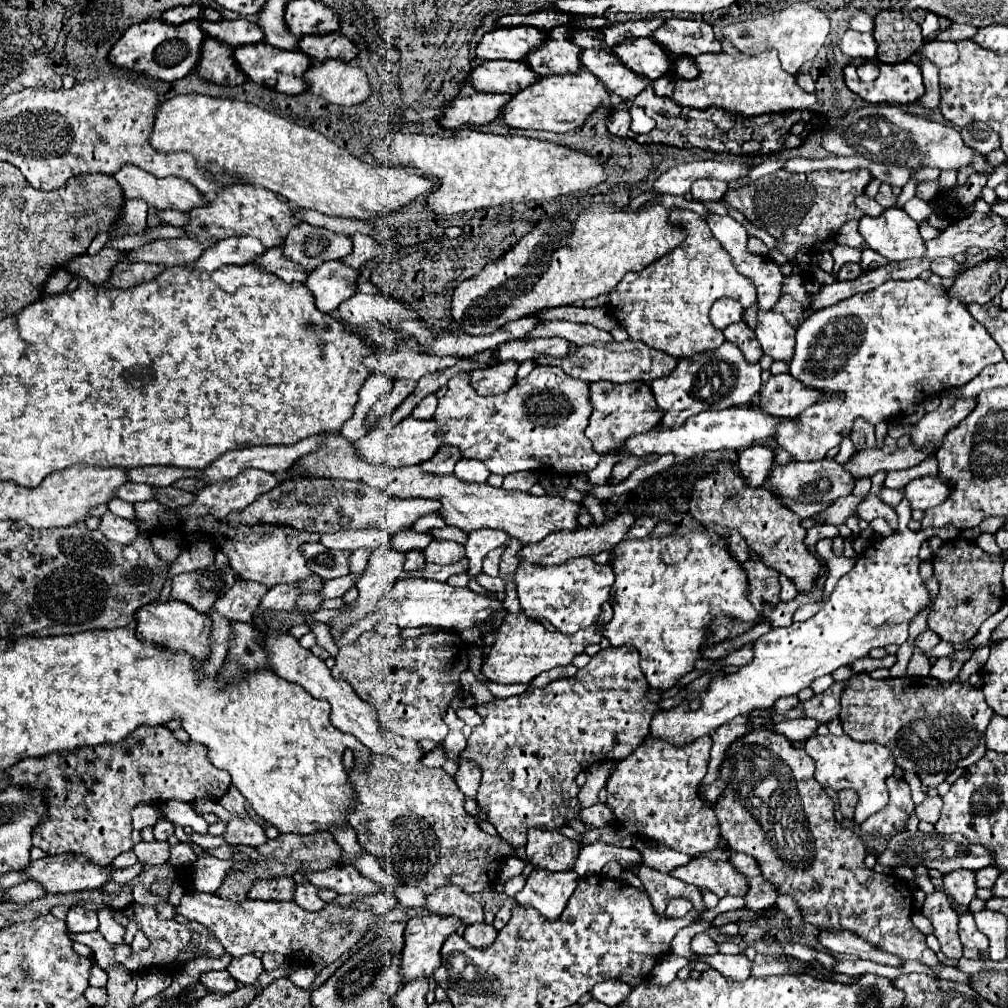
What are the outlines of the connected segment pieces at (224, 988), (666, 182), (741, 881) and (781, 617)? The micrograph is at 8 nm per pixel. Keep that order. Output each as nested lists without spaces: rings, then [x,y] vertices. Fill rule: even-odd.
[[[204,971],[200,973],[200,983],[220,993],[232,993],[236,989],[236,981],[228,971]]]
[[[690,161],[680,163],[672,169],[668,169],[664,175],[660,175],[652,189],[658,195],[688,195],[690,185],[696,179],[718,179],[718,181],[734,181],[738,177],[744,177],[748,173],[750,165],[740,163],[724,163],[724,161]]]
[[[694,857],[688,865],[670,871],[670,875],[682,879],[684,883],[708,889],[718,897],[742,897],[748,891],[744,875],[738,875],[738,871],[734,871],[728,861],[710,861],[706,857]]]
[[[826,571],[822,573],[822,579],[818,581],[816,591],[810,591],[810,593],[806,593],[806,595],[798,595],[798,597],[794,597],[794,599],[788,601],[788,603],[786,603],[786,601],[780,601],[780,603],[774,605],[774,607],[770,607],[770,603],[768,603],[764,615],[768,617],[768,621],[772,623],[772,627],[788,627],[790,621],[792,621],[794,611],[796,611],[800,605],[820,601],[820,599],[822,599],[822,585],[824,585],[824,579],[826,579]]]

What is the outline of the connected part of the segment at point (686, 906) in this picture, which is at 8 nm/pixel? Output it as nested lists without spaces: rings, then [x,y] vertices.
[[[672,899],[666,907],[666,915],[676,919],[676,917],[684,917],[690,909],[692,909],[692,905],[686,899]]]

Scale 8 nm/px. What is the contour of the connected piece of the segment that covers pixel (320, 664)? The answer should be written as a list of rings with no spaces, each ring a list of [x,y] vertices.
[[[266,633],[264,637],[264,645],[270,657],[270,665],[274,667],[274,671],[290,681],[296,683],[300,687],[304,687],[314,699],[324,699],[332,705],[332,725],[342,731],[342,733],[350,733],[354,735],[362,745],[366,745],[372,753],[380,753],[380,755],[390,755],[392,759],[396,759],[398,763],[418,763],[424,757],[424,749],[420,747],[418,741],[414,739],[406,739],[400,735],[394,735],[390,731],[382,731],[382,727],[378,727],[378,715],[374,711],[374,707],[370,707],[370,703],[362,701],[356,691],[346,683],[346,681],[336,681],[330,675],[330,669],[326,667],[326,663],[322,659],[318,659],[316,655],[312,655],[312,651],[304,649],[298,645],[298,641],[290,635],[272,635]]]

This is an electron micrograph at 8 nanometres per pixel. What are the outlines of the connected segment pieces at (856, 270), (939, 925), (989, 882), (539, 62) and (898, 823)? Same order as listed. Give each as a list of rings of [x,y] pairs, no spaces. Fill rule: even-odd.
[[[846,263],[842,265],[842,269],[838,271],[838,279],[846,281],[846,279],[856,279],[862,273],[862,267],[858,263]]]
[[[944,891],[926,895],[924,905],[922,905],[922,915],[932,921],[934,935],[940,941],[942,953],[948,959],[960,959],[962,945],[958,939],[958,915],[950,897]]]
[[[995,866],[984,867],[974,871],[974,879],[978,888],[991,888],[1000,874],[1001,871]]]
[[[570,25],[554,27],[548,33],[548,41],[526,57],[528,65],[538,71],[538,75],[564,75],[580,71],[582,63],[578,63],[578,51],[582,51],[582,47],[570,43],[570,35],[574,31],[576,27]]]
[[[888,777],[886,783],[890,791],[890,801],[880,813],[872,815],[866,823],[884,835],[894,835],[906,829],[908,817],[914,811],[914,801],[910,795],[910,785],[904,779]]]

